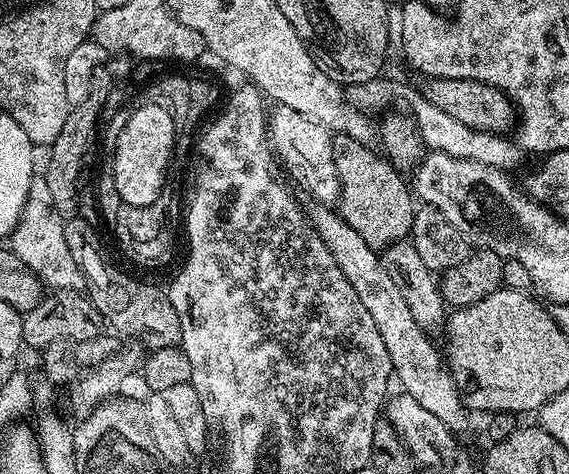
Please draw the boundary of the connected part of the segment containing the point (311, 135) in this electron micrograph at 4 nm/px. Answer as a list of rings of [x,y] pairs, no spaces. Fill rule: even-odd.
[[[278,105],[275,108],[275,113],[272,112],[268,117],[268,141],[274,144],[274,149],[278,152],[280,160],[286,164],[286,169],[294,177],[299,177],[302,180],[302,185],[308,192],[314,196],[313,200],[318,203],[334,203],[338,200],[338,176],[336,175],[336,163],[332,159],[332,143],[334,138],[330,130],[319,123],[308,119],[304,115],[300,115],[300,111],[292,111],[292,107],[284,107]]]

